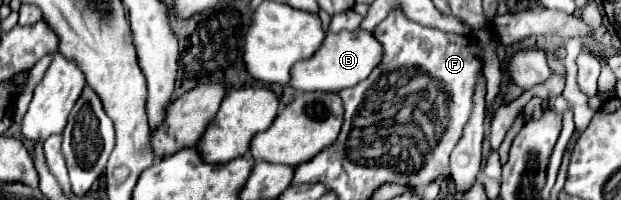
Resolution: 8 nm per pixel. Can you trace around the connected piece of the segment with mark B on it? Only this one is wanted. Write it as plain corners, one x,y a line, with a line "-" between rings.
355,29
355,31
339,31
327,33
321,49
309,57
307,61
297,61
291,67
291,81
289,87
297,91
329,91
339,93
341,89
355,87
359,81
367,79
369,73
379,65
383,57
383,49
373,37
373,33

